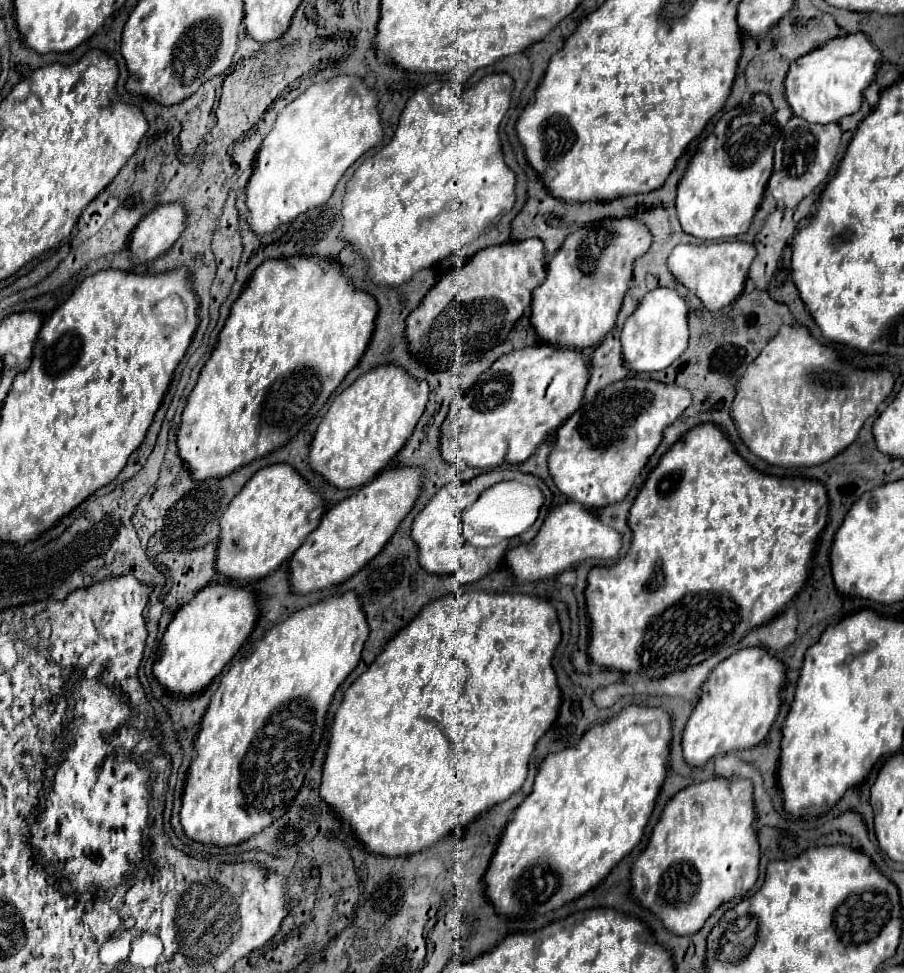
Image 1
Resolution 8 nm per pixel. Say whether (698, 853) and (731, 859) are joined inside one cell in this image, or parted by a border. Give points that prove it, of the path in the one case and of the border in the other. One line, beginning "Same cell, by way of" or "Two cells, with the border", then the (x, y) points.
Same cell, by way of (714, 861)

